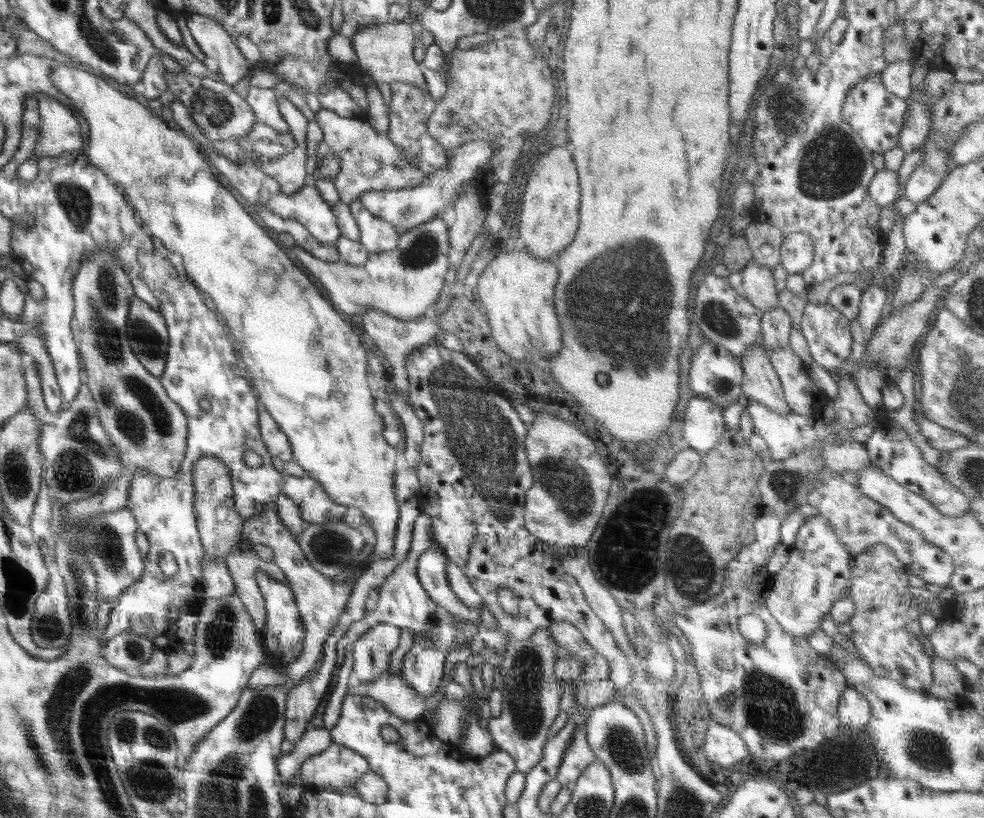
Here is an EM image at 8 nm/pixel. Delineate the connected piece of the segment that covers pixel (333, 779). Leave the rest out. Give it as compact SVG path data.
M332 743L329 751L312 755L301 764L299 775L307 787L335 788L353 786L371 768L369 762L355 750Z

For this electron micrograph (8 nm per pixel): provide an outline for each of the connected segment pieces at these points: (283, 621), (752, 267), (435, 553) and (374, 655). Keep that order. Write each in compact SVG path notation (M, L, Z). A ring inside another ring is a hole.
M258 570L254 576L256 584L261 590L265 600L266 624L262 633L265 648L267 648L267 652L271 652L273 656L276 656L276 660L278 660L280 665L287 666L301 655L305 631L293 592L286 583L283 584L279 582L279 580L270 578L267 574L264 574L264 572L260 572L260 570Z
M750 260L741 273L743 278L742 292L756 308L768 312L779 306L779 292L771 268Z
M433 542L430 548L420 555L417 562L417 575L428 596L438 607L444 608L462 620L485 623L487 619L483 610L462 604L454 594L448 582L446 565L446 553L438 543Z
M378 623L353 644L352 674L360 683L371 683L387 672L390 655L398 644L400 630L399 627Z

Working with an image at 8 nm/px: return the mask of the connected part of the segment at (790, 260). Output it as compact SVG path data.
M805 233L785 235L781 246L781 262L788 274L801 274L812 264L813 242Z

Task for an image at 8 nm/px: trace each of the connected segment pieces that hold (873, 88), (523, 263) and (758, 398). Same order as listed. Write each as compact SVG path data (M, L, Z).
M874 73L865 76L863 81L857 82L847 92L841 108L841 117L872 152L883 154L898 145L899 132L903 129L908 108L909 100L888 92L883 85L881 73Z
M526 248L512 252L500 250L479 276L478 296L486 308L493 339L512 360L530 364L534 359L548 359L563 349L554 312L557 280L554 262L535 257Z
M760 343L750 347L738 360L743 370L740 390L749 402L762 404L776 414L791 412L768 353Z

